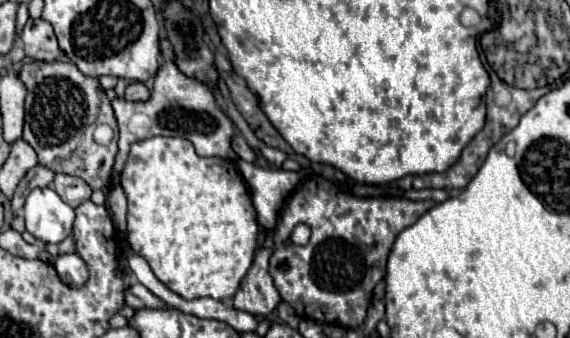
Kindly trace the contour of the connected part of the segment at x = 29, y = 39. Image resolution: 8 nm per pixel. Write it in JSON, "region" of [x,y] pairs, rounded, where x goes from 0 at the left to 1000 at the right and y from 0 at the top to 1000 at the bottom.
{"region":[[[49,56],[42,98],[42,151],[49,169],[67,180],[98,180],[109,163],[102,139],[102,115],[95,109],[95,86],[84,62],[74,56]]]}

